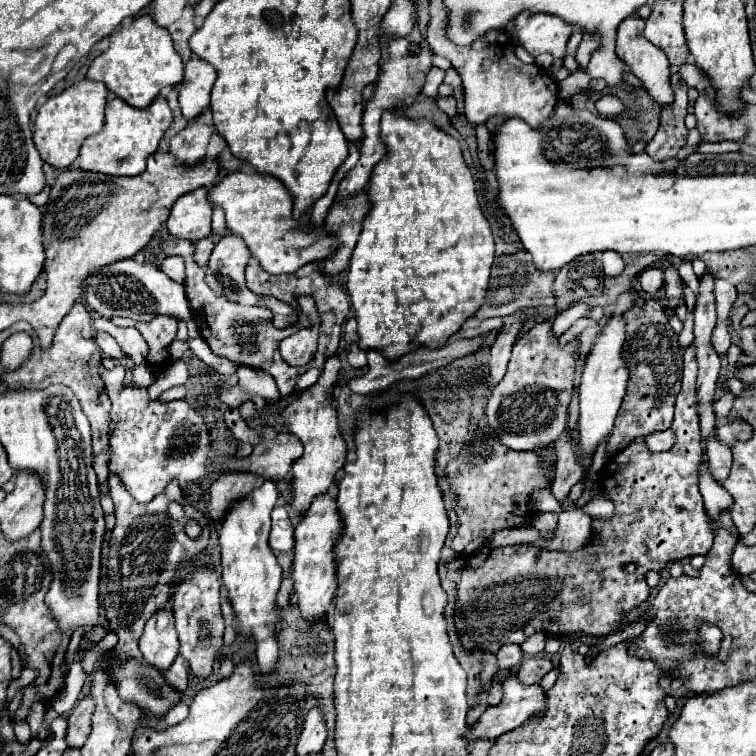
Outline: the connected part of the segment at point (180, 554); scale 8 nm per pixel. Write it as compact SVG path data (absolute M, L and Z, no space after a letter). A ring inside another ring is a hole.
M110 473L108 487L116 505L116 525L112 529L112 539L110 539L110 553L106 563L108 585L106 585L106 595L102 599L102 605L110 621L110 631L118 635L118 643L108 653L108 657L116 655L120 661L134 657L140 661L142 657L140 657L138 641L144 631L144 623L158 609L166 607L166 601L172 595L172 583L176 583L178 571L184 567L184 563L196 559L200 553L208 549L210 517L182 495L178 483L170 483L164 493L156 495L156 499L152 499L146 505L136 503L136 499L132 499L132 495L120 483L120 477L116 473ZM172 501L184 507L184 517L172 519L168 515L168 505ZM192 515L200 515L200 525L204 527L200 539L196 541L192 541L184 533L184 523Z

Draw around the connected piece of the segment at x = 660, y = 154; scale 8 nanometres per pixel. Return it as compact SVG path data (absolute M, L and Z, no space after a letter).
M678 73L672 75L672 89L676 101L662 109L660 129L654 135L654 139L646 145L646 153L660 161L674 159L680 147L684 147L688 135L688 129L684 125L684 117L688 109L688 85L680 79Z

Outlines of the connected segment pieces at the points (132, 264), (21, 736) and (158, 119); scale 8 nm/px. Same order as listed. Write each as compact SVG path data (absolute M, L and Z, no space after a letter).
M120 259L92 273L92 277L84 281L84 299L86 305L104 319L128 317L142 323L150 321L156 315L172 315L182 321L192 319L184 285L168 279L168 275L164 275L156 265L138 263L134 259Z
M27 721L13 722L13 729L16 739L22 745L26 745L31 737L31 730Z
M156 97L154 103L146 109L128 107L122 99L112 99L106 105L104 129L82 143L78 165L84 171L116 175L116 177L134 177L146 169L146 159L158 149L160 139L172 123L172 111L164 97Z

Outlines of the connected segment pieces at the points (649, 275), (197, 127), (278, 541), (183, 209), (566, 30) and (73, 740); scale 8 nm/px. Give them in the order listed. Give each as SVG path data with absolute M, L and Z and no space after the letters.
M650 267L640 275L640 287L646 297L654 297L654 293L664 285L664 273L658 267Z
M210 109L200 113L196 119L188 121L188 125L176 133L170 141L170 151L176 159L188 165L196 165L206 155L206 145L214 131Z
M286 507L274 509L270 547L274 551L292 551L294 549L294 525L286 513Z
M208 187L182 195L170 211L166 227L170 235L180 239L198 241L210 235L212 205L208 203Z
M522 11L516 17L518 41L532 57L542 53L566 57L566 45L572 33L574 27L562 19L556 19L554 15L532 15L530 11Z
M84 697L78 701L78 705L72 709L72 715L68 717L70 725L68 725L68 747L82 747L86 737L90 735L92 729L92 713L94 713L94 699L92 697Z

